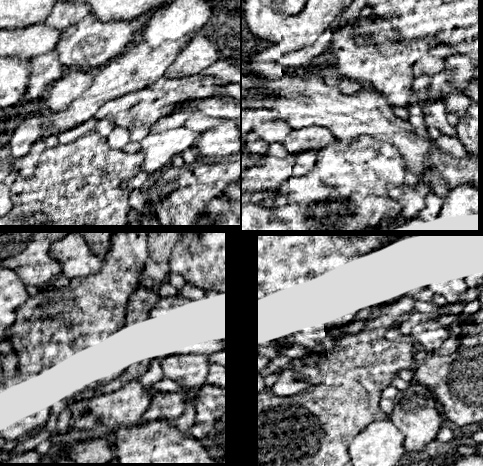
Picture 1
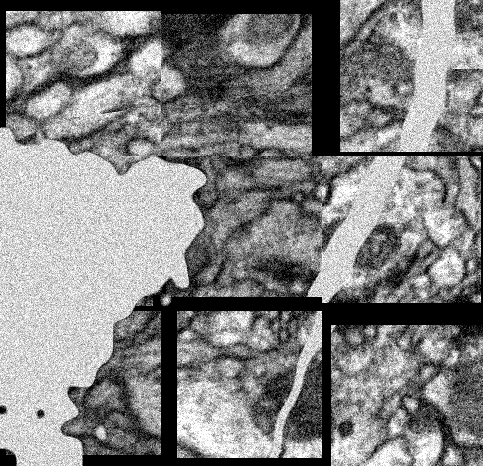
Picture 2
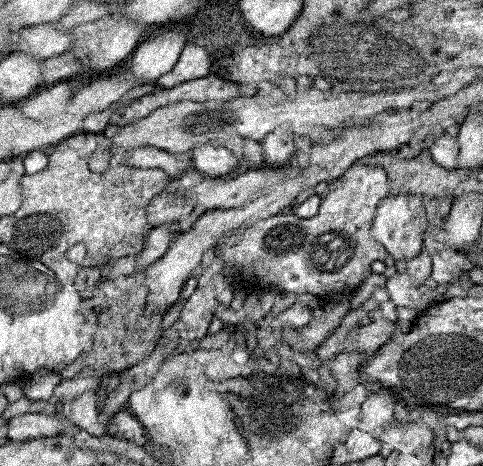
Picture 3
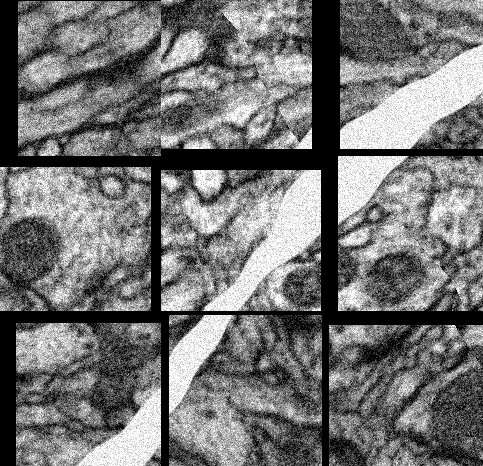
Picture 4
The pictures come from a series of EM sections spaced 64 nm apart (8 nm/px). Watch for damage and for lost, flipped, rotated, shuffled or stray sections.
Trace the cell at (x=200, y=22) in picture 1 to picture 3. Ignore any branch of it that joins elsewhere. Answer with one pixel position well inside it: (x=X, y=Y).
(x=155, y=59)

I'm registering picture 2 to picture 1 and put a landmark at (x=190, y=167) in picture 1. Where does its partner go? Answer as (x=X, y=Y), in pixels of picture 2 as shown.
(x=216, y=165)

